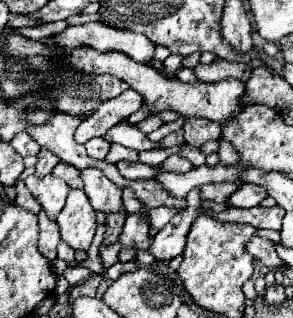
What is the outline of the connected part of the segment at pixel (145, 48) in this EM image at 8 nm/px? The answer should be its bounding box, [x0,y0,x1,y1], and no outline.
[54,22,156,62]

